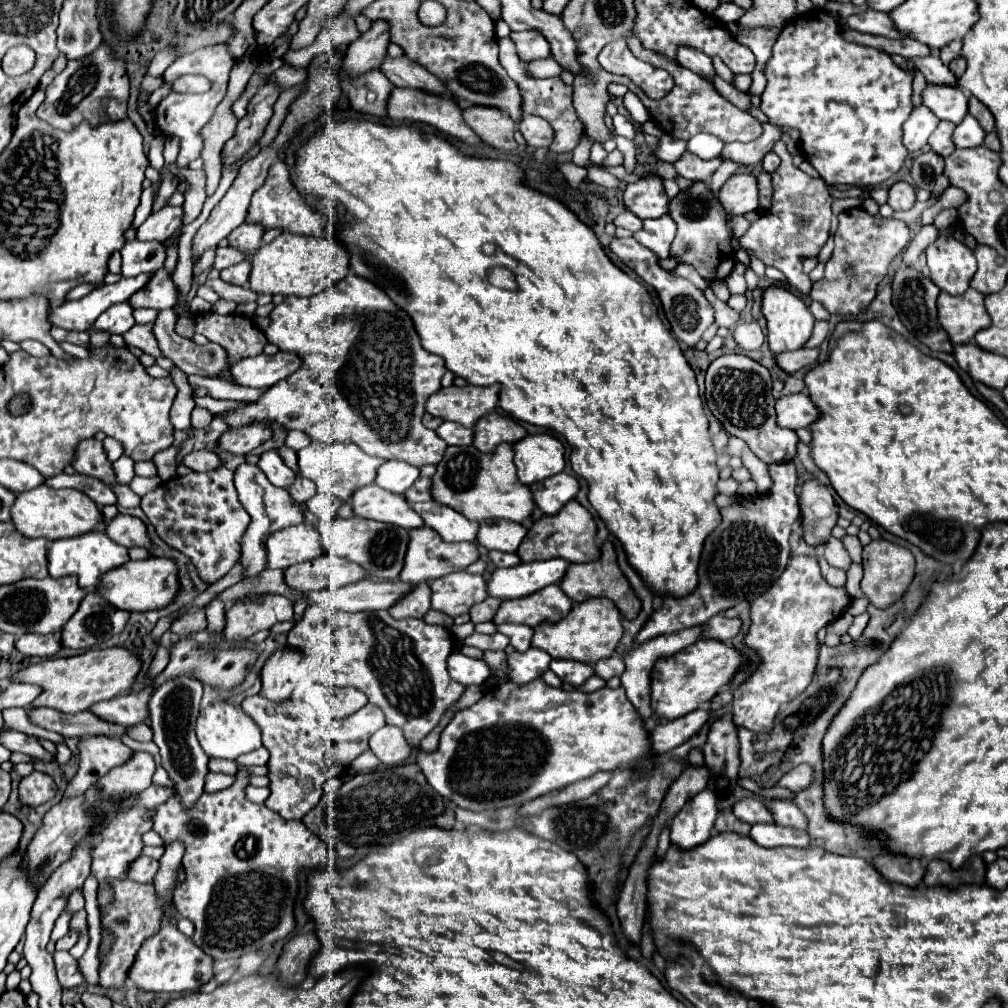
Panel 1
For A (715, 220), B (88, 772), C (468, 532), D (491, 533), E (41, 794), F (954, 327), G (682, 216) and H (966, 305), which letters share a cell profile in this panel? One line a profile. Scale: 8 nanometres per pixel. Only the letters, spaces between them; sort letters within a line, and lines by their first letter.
A G
B
C
D
E
F H

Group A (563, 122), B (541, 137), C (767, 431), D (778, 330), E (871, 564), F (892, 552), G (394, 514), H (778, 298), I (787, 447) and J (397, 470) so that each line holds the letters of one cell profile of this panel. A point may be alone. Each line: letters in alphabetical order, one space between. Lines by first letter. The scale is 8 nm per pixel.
A
B
C I
D H
E F
G
J

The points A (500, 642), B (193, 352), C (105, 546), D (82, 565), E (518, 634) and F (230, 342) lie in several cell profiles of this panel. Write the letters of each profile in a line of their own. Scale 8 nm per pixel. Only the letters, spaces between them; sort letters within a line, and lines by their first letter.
A
B
C D
E
F

